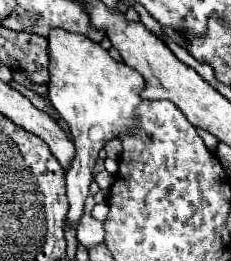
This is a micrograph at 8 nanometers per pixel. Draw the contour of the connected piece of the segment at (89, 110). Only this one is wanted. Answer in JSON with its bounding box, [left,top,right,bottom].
[48,29,144,227]

